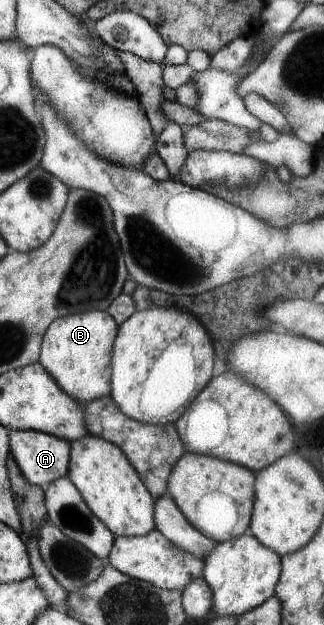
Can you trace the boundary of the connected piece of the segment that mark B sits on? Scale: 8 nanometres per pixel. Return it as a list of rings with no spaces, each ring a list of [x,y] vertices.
[[[89,310],[58,317],[43,336],[39,363],[63,392],[78,402],[90,402],[111,393],[111,354],[119,326],[106,310]]]

